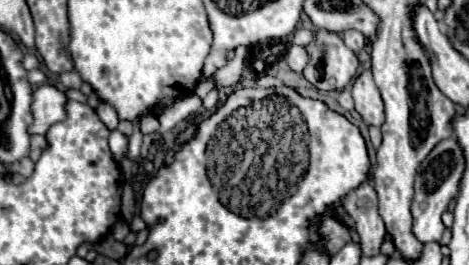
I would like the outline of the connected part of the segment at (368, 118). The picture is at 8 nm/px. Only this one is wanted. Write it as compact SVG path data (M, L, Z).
M363 71L355 83L353 83L353 99L355 99L355 111L361 115L361 119L367 125L381 127L385 121L383 115L383 101L379 95L379 89L373 81L371 71Z

